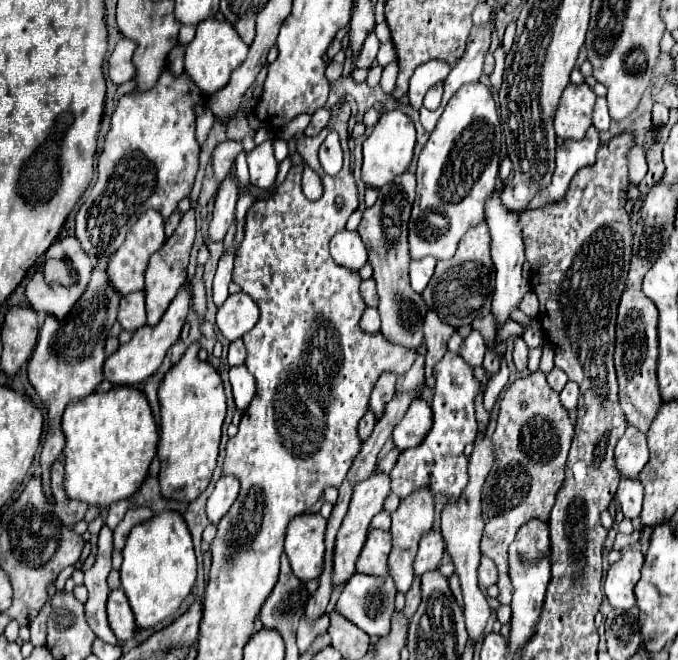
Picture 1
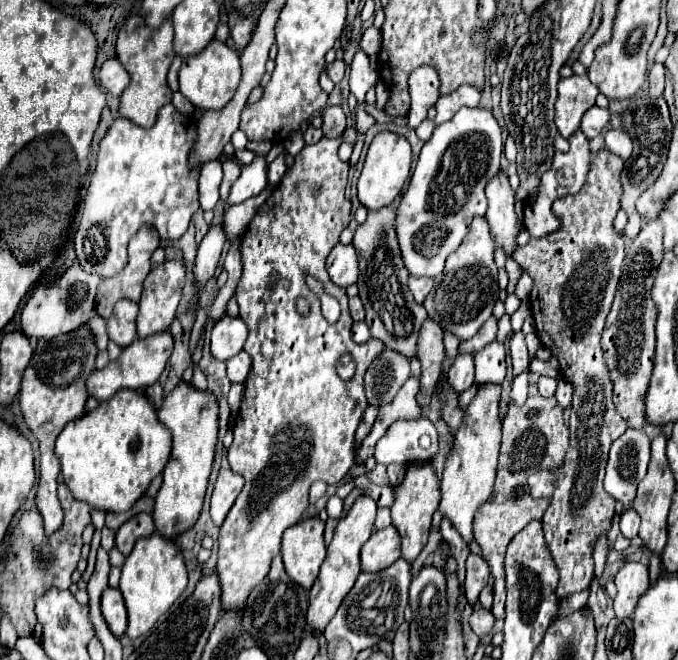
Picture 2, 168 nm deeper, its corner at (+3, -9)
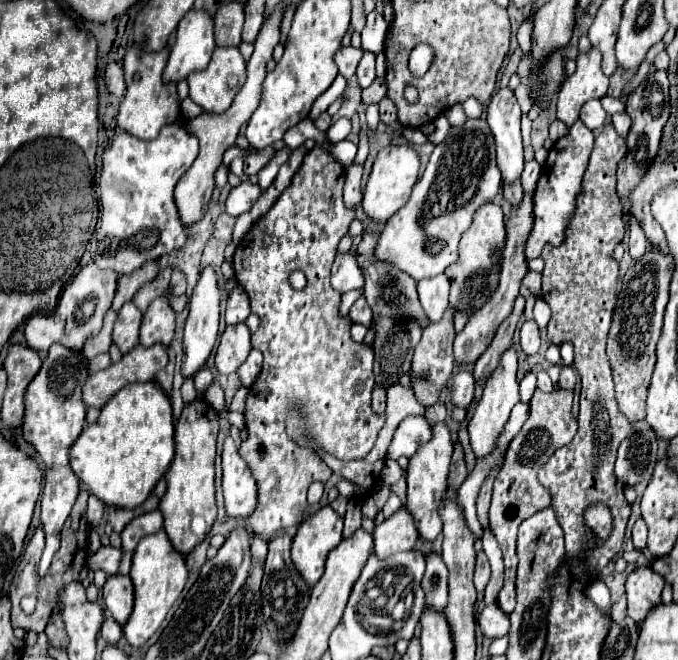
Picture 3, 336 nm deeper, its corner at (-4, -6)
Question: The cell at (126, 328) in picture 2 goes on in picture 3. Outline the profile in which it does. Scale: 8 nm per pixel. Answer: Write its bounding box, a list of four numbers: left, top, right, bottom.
[112,302,142,354]

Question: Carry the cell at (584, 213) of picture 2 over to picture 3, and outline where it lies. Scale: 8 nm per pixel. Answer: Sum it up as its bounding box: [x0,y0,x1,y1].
[538,126,630,580]

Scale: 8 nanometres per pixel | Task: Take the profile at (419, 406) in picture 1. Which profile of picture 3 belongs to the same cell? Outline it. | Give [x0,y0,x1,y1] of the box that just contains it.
[388,416,432,460]

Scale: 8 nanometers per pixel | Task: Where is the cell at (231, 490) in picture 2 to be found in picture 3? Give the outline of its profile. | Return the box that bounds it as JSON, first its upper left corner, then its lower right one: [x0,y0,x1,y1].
[222,436,256,518]

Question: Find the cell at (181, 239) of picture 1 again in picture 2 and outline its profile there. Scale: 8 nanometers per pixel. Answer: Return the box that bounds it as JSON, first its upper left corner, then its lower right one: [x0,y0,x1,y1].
[137,261,185,339]

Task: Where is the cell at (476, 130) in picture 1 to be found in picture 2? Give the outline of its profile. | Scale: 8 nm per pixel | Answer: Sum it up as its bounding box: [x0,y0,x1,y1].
[397,107,501,277]

